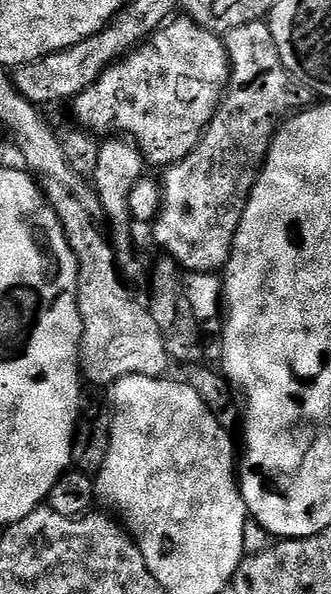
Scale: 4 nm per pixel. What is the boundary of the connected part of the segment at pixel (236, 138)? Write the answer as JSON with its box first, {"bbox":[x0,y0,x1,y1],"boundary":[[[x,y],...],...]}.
{"bbox":[151,21,297,274],"boundary":[[[267,21],[242,24],[229,30],[224,38],[224,47],[228,50],[228,63],[232,65],[228,89],[198,144],[181,162],[163,171],[164,204],[151,227],[157,244],[165,246],[167,255],[177,262],[181,271],[188,274],[214,274],[227,266],[237,238],[236,233],[246,212],[248,197],[264,166],[270,144],[285,119],[297,109],[297,83],[282,64],[278,44],[274,44],[274,36]]]}

